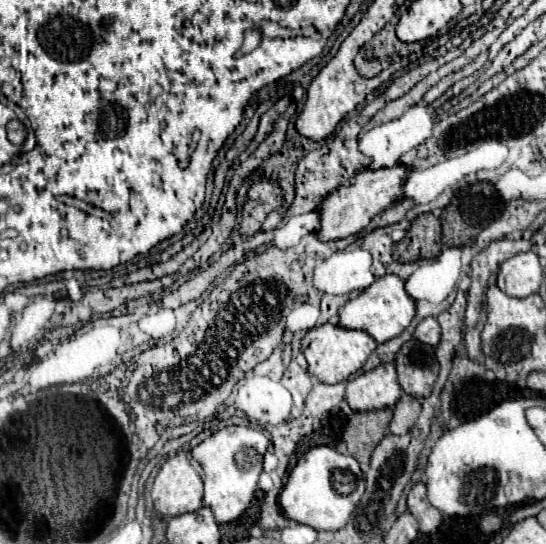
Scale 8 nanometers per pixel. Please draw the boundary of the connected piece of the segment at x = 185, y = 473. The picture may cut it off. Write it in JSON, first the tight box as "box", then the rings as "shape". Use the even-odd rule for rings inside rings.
{"box":[152,451,202,517],"shape":[[[188,451],[170,457],[156,475],[152,487],[156,511],[176,517],[202,507],[202,479],[190,461]]]}

